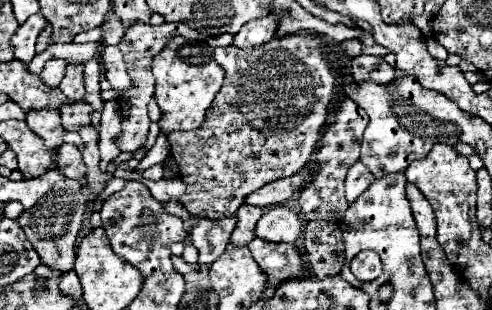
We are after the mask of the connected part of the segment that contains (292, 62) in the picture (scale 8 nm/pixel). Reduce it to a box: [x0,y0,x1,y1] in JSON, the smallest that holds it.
[168,35,334,219]

